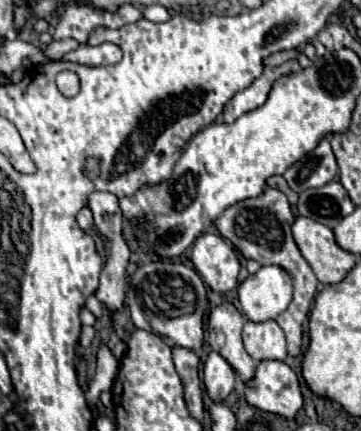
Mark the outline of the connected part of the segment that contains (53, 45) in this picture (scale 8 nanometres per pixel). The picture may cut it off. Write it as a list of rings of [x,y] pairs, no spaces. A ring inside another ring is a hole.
[[[63,39],[63,41],[51,41],[45,49],[43,49],[43,55],[47,59],[63,59],[65,53],[69,51],[75,51],[79,47],[79,43],[75,39]]]

